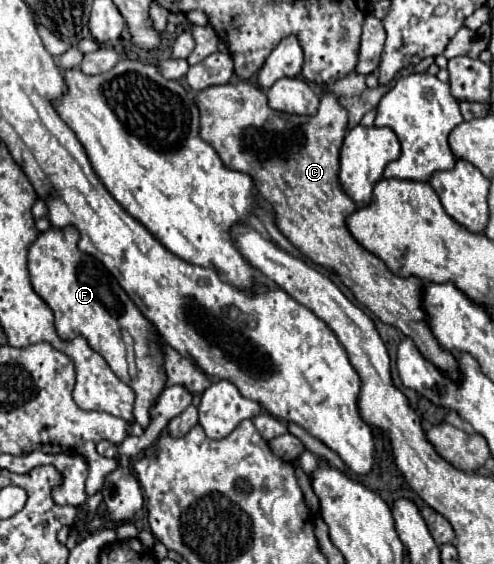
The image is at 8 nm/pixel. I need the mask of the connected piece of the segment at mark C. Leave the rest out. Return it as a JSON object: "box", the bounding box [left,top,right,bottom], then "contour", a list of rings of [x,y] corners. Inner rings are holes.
{"box":[195,81,459,379],"contour":[[[245,81],[207,87],[205,91],[199,91],[195,103],[201,113],[201,139],[215,147],[229,169],[239,169],[251,175],[259,195],[271,203],[279,231],[313,263],[335,271],[361,305],[375,313],[383,323],[401,329],[435,367],[457,379],[459,367],[453,353],[437,343],[425,323],[425,313],[421,309],[423,281],[417,277],[405,279],[393,275],[379,257],[353,239],[345,225],[347,193],[341,189],[337,173],[347,111],[339,105],[337,97],[333,93],[323,95],[317,115],[303,115],[301,123],[295,115],[273,111],[267,105],[267,95]]]}

